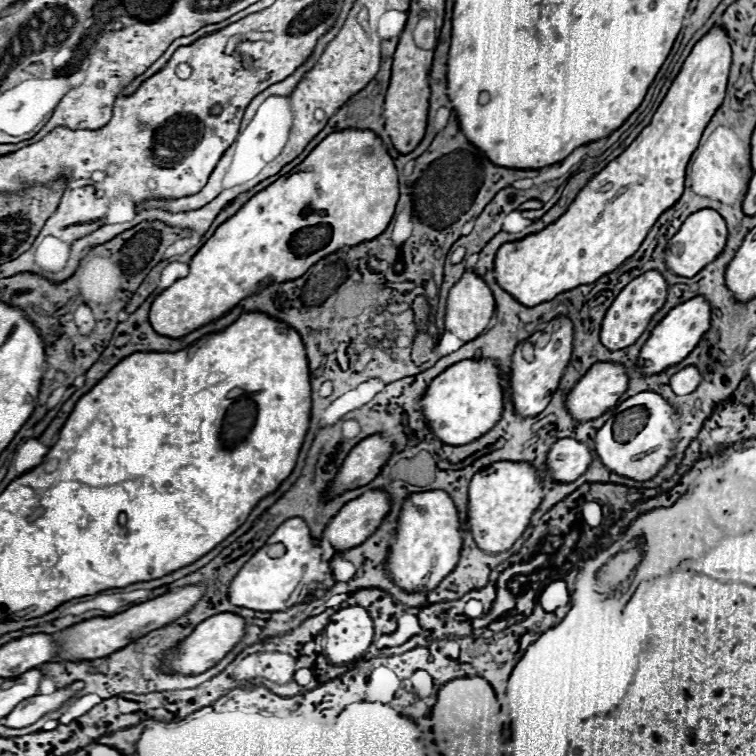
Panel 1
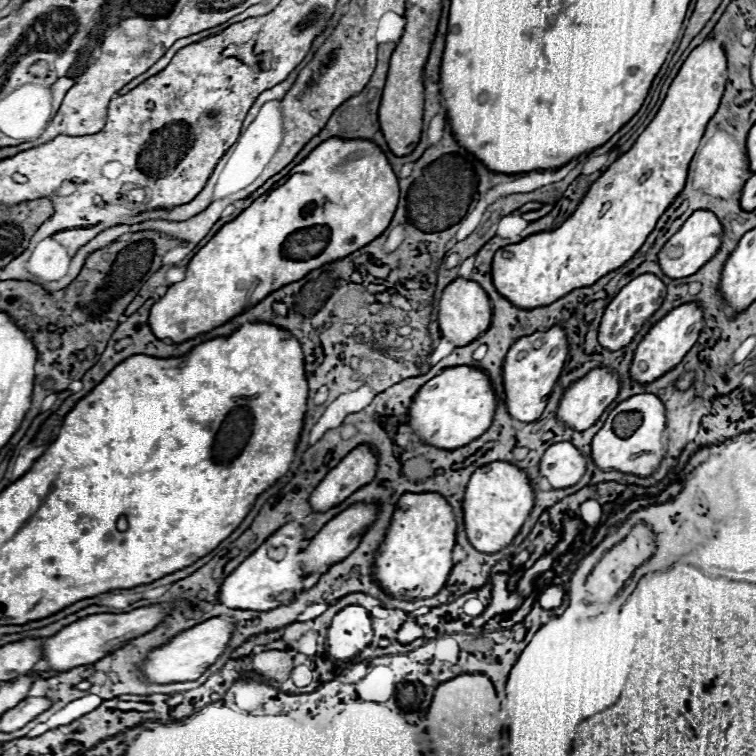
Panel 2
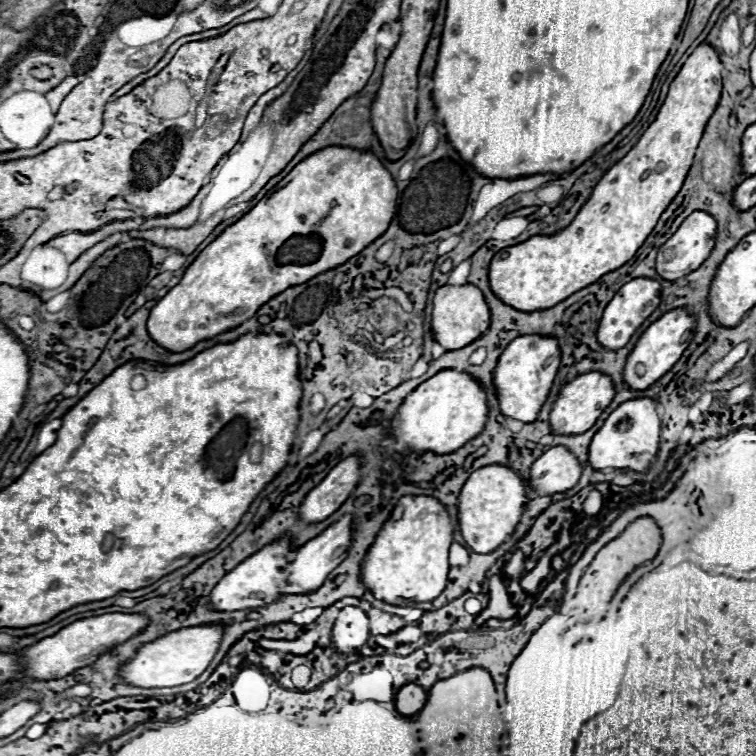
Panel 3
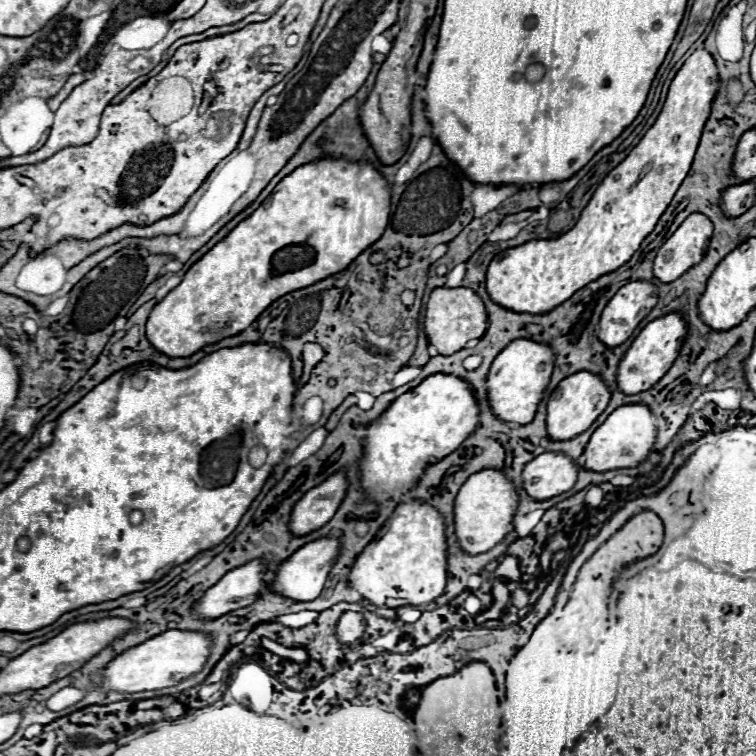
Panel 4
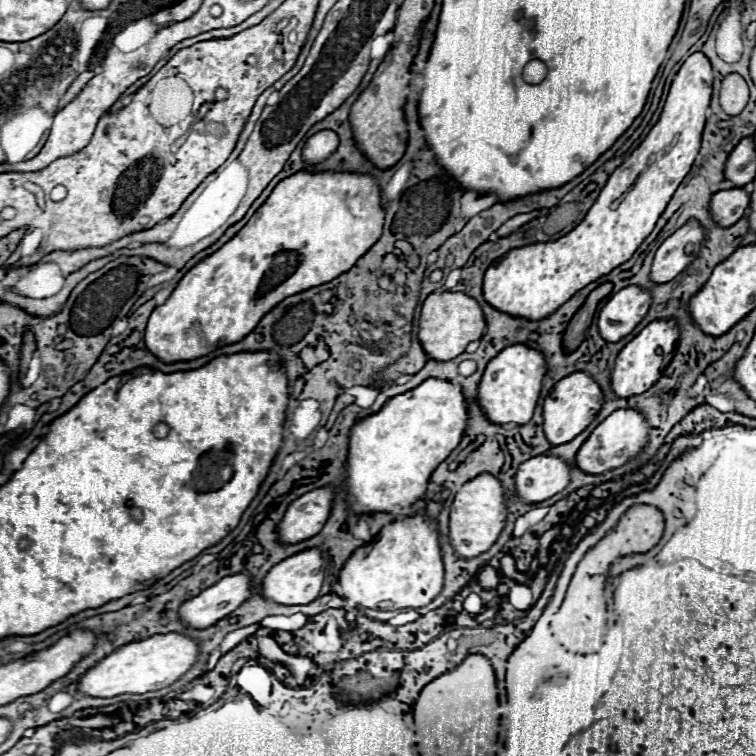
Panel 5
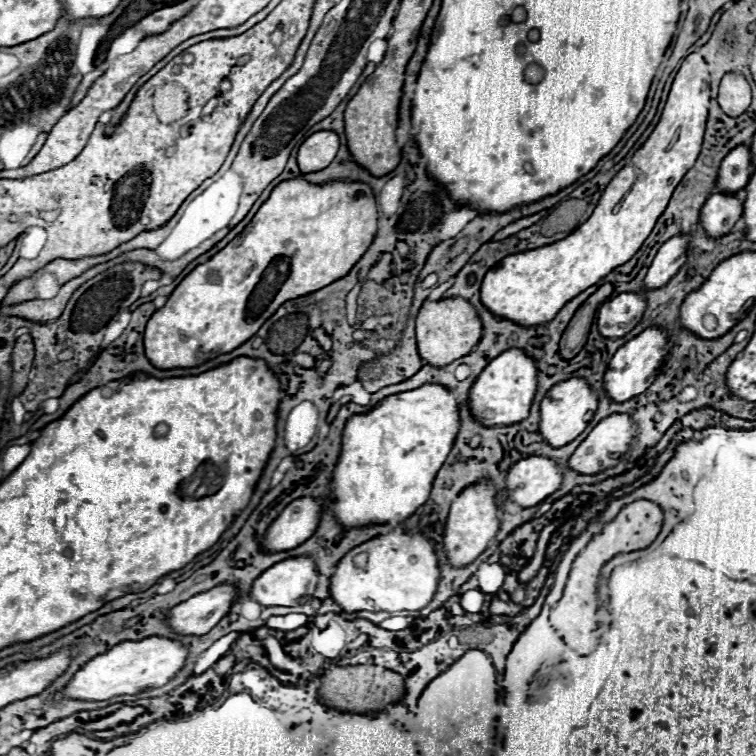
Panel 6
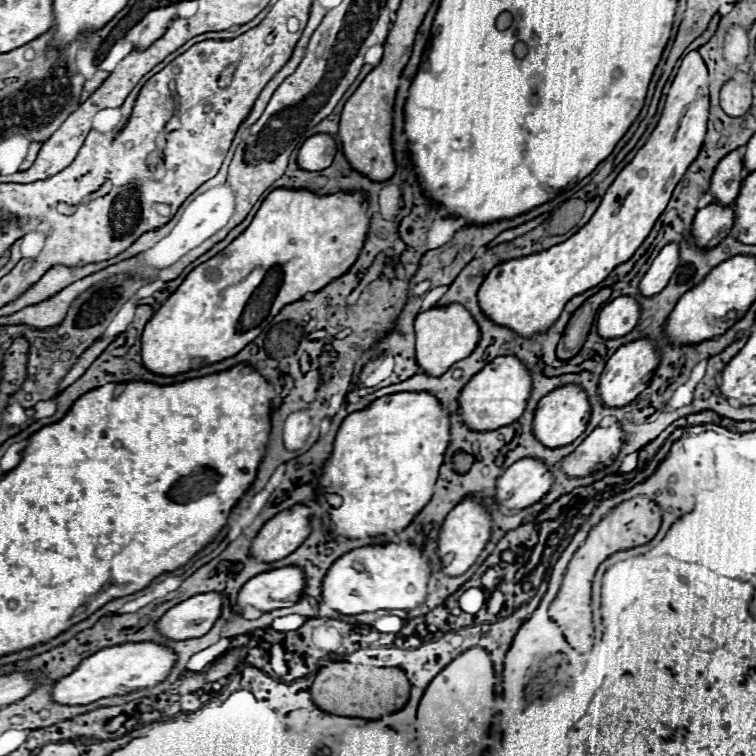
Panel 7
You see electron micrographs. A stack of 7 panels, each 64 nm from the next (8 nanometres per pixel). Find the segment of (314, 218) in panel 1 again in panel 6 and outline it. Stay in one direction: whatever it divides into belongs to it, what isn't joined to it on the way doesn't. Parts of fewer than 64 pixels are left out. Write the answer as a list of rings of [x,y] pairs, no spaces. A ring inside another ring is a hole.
[[[304,178],[280,182],[260,206],[252,222],[206,264],[198,264],[170,294],[168,302],[152,314],[144,332],[148,360],[164,370],[198,366],[210,358],[232,352],[288,300],[320,290],[342,278],[364,256],[378,234],[378,210],[372,188],[358,180],[330,180],[312,184]]]

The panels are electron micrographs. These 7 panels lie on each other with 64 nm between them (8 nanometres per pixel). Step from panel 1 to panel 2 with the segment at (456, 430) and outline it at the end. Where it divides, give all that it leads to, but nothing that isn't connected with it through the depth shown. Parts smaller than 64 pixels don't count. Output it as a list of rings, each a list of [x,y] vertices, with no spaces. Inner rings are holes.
[[[452,366],[428,380],[410,406],[410,422],[416,434],[438,448],[454,450],[484,434],[496,414],[496,394],[490,376],[472,366]]]

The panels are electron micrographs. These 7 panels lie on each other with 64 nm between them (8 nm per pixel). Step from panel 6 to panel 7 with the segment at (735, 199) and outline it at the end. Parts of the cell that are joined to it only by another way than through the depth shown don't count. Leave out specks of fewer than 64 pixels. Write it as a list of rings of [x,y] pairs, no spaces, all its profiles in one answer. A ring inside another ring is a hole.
[[[712,202],[698,210],[692,224],[692,234],[698,246],[716,246],[716,242],[724,240],[734,226],[734,216],[734,204],[724,206],[720,202]]]

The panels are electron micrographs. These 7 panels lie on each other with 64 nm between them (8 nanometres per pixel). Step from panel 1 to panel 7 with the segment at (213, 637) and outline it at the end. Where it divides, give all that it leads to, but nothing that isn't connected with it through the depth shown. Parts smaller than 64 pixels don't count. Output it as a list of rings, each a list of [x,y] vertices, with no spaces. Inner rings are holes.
[[[126,642],[118,646],[104,648],[88,656],[72,674],[58,680],[52,688],[52,700],[64,706],[90,704],[108,696],[124,696],[142,688],[156,686],[164,682],[170,670],[176,666],[178,654],[164,644],[156,642]]]

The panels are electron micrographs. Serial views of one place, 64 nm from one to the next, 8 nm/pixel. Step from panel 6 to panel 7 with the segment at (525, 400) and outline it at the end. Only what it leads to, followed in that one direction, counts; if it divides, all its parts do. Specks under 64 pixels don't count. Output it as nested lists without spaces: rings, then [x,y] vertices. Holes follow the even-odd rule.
[[[516,356],[494,358],[468,382],[468,386],[464,386],[462,396],[458,398],[462,420],[470,430],[496,430],[500,426],[508,426],[524,414],[530,390],[532,390],[532,374],[520,358]]]

